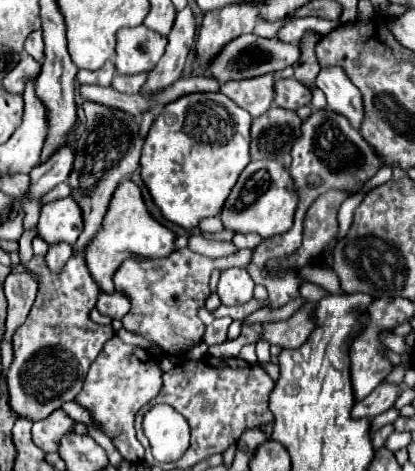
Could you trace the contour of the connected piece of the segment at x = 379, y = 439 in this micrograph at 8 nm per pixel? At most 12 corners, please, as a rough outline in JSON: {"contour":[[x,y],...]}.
{"contour":[[387,424],[372,435],[375,449],[384,447],[394,432],[393,424]]}

